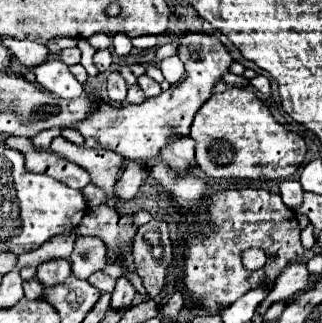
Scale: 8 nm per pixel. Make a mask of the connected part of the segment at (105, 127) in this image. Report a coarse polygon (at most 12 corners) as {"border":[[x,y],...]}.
{"border":[[188,32],[186,78],[142,104],[94,96],[86,146],[148,162],[186,138],[232,54]]}

